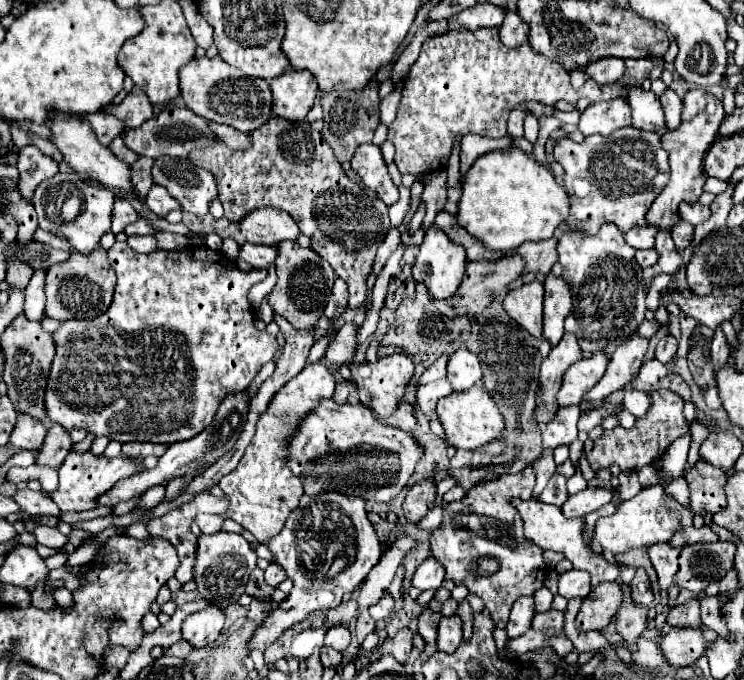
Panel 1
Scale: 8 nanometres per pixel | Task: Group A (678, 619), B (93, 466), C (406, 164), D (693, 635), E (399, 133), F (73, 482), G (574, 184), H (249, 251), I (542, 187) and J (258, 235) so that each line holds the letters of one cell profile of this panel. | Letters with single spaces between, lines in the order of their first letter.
A
B F
C E
D
G
H
I
J

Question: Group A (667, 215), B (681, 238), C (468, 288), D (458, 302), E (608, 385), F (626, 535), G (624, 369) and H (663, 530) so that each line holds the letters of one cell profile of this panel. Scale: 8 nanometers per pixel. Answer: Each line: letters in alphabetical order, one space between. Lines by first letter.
A
B
C D
E G
F H

